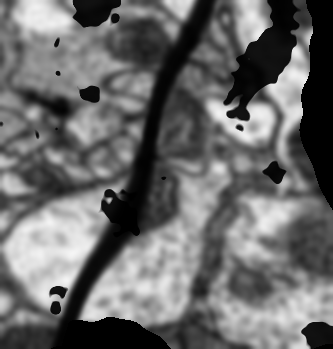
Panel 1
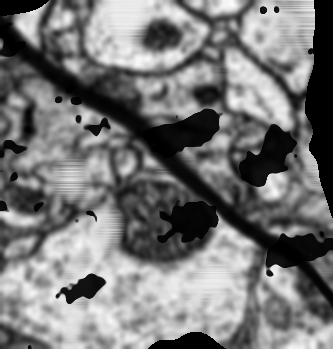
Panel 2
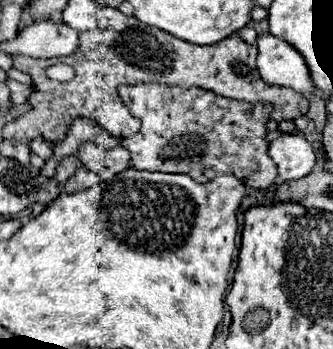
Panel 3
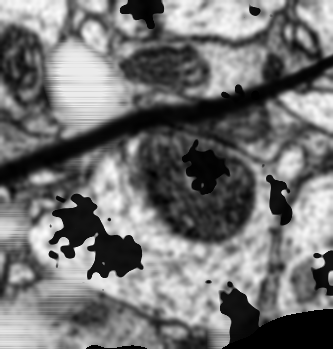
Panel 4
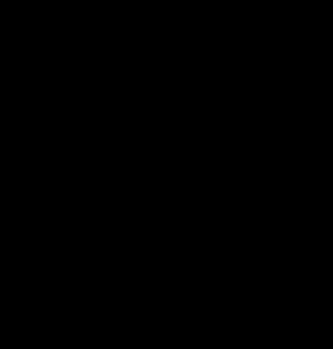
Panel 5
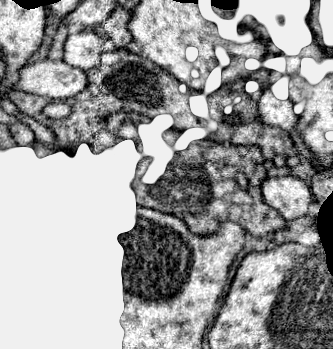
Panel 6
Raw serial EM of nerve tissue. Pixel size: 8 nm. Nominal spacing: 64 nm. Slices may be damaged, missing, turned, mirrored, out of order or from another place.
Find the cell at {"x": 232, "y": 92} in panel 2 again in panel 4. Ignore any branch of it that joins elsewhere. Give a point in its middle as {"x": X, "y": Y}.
{"x": 303, "y": 38}

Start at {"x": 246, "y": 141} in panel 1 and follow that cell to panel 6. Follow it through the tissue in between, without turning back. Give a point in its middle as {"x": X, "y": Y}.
{"x": 289, "y": 195}

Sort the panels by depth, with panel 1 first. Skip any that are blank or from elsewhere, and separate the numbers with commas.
1, 4, 6, 3, 2

